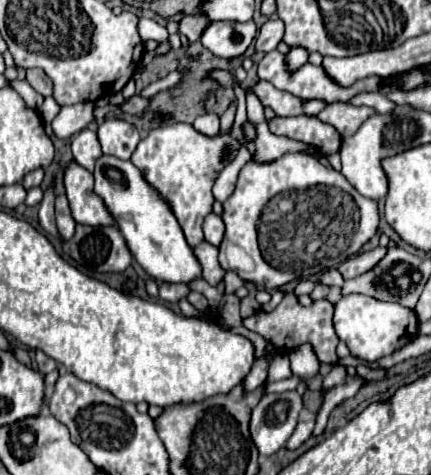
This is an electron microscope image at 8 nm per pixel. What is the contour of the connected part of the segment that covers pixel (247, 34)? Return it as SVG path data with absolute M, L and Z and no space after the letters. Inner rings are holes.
M217 21L211 23L201 35L203 47L207 47L213 55L231 59L243 55L257 37L257 27L253 21L237 23L237 21Z

